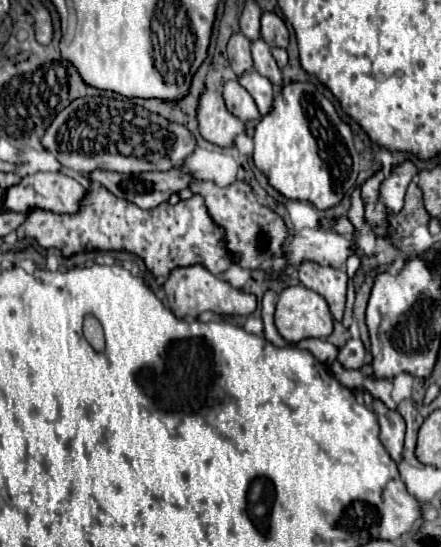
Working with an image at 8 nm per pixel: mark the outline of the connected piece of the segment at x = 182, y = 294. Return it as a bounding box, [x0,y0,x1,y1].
[164,264,256,318]

